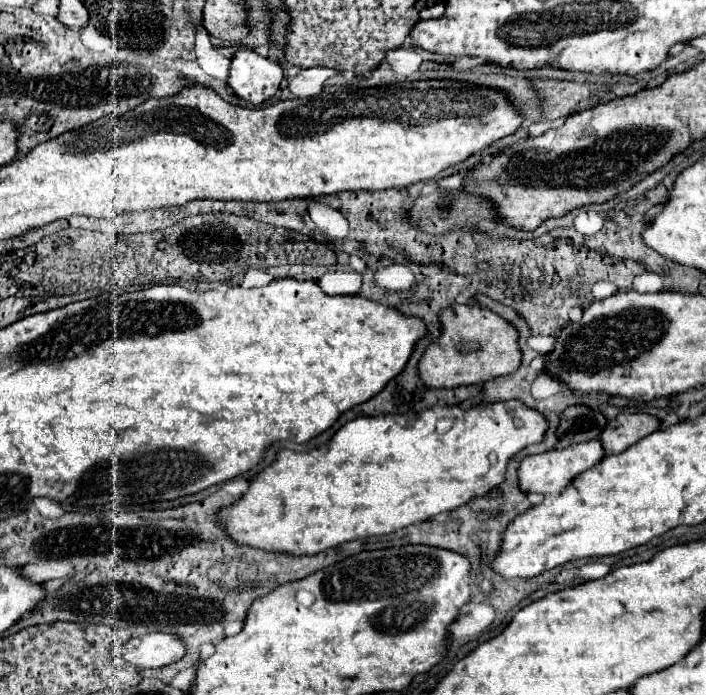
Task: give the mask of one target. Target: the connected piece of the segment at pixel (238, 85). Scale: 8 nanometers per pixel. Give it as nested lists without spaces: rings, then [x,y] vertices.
[[[239,48],[231,60],[227,84],[239,98],[257,106],[275,96],[283,78],[283,68],[277,62],[259,56],[255,50]]]

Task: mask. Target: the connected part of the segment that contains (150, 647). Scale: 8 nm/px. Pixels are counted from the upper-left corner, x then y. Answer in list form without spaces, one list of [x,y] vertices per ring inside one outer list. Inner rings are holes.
[[[149,634],[131,638],[121,646],[121,656],[139,668],[163,668],[179,662],[187,654],[187,644],[173,634]]]

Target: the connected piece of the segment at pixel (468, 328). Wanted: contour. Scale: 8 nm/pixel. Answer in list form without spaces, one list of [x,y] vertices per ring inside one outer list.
[[[451,306],[441,312],[441,338],[429,344],[419,362],[419,376],[433,388],[457,388],[483,384],[487,380],[507,376],[521,366],[523,352],[519,348],[517,328],[499,314],[479,306]]]

